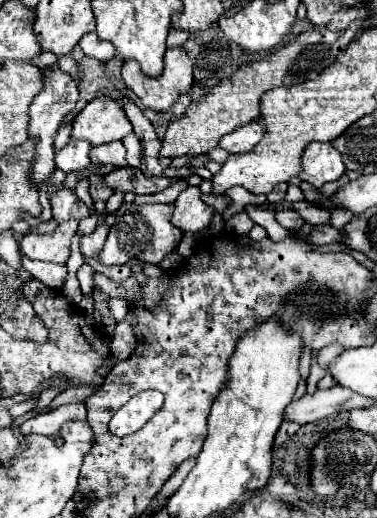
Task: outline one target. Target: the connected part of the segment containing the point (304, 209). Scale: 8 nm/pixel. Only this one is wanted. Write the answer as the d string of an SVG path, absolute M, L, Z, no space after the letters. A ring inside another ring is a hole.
M282 200L280 203L272 204L268 202L268 207L276 212L293 209L302 216L302 218L313 226L326 225L329 223L331 212L318 208L312 203L303 200L295 203L289 203Z

